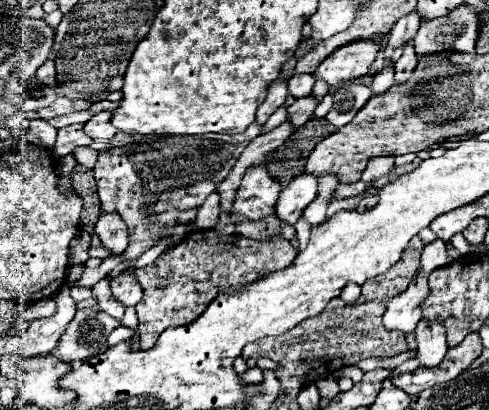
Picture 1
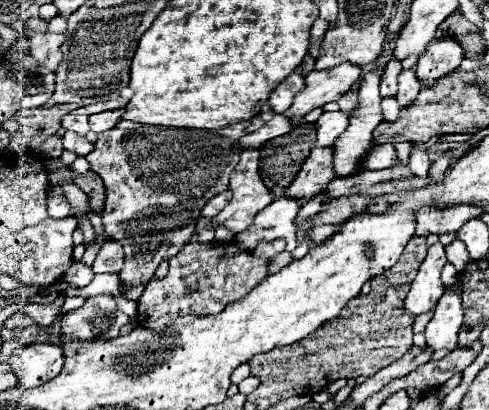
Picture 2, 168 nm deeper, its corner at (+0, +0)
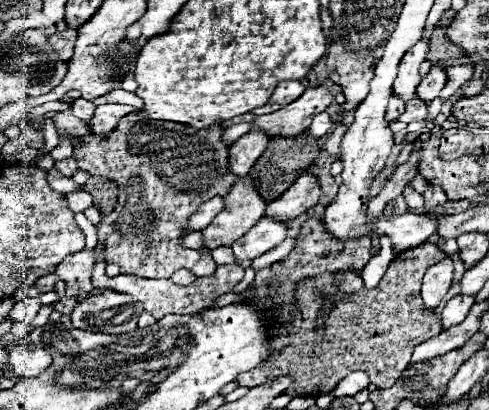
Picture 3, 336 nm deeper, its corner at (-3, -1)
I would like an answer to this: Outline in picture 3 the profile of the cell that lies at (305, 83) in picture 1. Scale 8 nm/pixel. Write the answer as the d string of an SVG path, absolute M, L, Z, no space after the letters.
M280 82L280 86L276 86L272 98L260 110L254 110L254 114L276 112L282 106L288 106L290 102L294 102L302 92L304 92L304 86L300 82Z

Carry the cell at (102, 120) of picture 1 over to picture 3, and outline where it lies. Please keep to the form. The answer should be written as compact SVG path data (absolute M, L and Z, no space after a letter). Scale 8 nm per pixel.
M102 104L102 106L96 106L96 112L94 112L92 120L90 120L90 128L98 136L106 136L112 128L116 128L120 118L130 114L132 110L134 108L126 106L126 104Z

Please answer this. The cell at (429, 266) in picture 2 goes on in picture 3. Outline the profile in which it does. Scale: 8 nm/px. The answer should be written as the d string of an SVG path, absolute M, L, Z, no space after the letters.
M444 258L442 262L434 264L432 268L428 268L428 272L424 274L424 282L422 282L422 300L428 308L438 308L442 298L446 296L446 292L452 286L452 278L454 278L454 264L450 258Z

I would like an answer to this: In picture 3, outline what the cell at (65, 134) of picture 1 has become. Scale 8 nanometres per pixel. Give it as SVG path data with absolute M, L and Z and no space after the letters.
M76 100L74 102L74 106L72 106L72 112L78 116L78 118L82 118L82 120L90 120L92 118L92 114L94 114L94 108L96 108L96 104L92 102L92 100Z

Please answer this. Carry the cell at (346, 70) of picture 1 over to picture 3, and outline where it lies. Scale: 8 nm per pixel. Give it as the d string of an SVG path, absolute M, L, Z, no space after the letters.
M326 80L322 86L306 88L304 94L298 100L294 100L292 104L276 110L272 114L256 116L252 120L252 128L262 130L270 138L276 138L276 136L296 138L310 128L312 118L316 114L324 112L340 90L342 88L330 80Z

